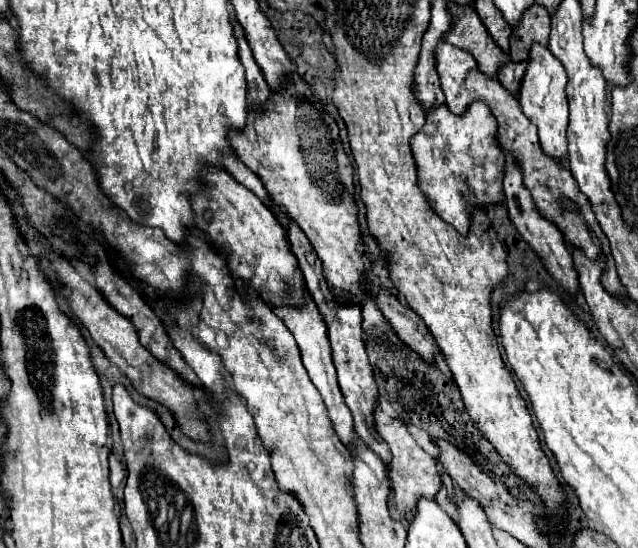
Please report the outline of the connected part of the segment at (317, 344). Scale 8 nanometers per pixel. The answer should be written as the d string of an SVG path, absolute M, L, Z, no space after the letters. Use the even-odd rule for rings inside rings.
M305 290L305 300L309 302L309 306L305 306L305 310L293 310L293 306L285 306L285 310L273 310L277 316L281 316L281 320L285 322L285 326L289 328L289 332L293 334L301 358L303 358L303 366L311 378L311 382L315 384L315 388L319 390L319 394L323 396L325 408L329 410L329 418L333 422L333 428L337 430L337 436L341 438L341 442L345 444L345 448L349 452L353 452L353 442L355 442L355 432L353 432L353 418L351 412L343 400L343 394L339 390L337 384L337 374L335 374L335 366L331 360L331 346L329 346L329 338L327 338L327 326L313 302L313 298L309 296L309 292Z

